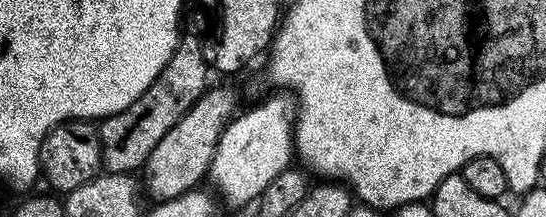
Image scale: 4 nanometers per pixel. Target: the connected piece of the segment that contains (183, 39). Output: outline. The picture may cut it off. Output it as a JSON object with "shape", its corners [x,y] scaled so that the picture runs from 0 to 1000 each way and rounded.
{"shape":[[[337,147],[328,180],[328,207],[317,235],[306,304],[273,382],[269,415],[229,512],[214,512],[203,539],[187,544],[179,562],[181,654],[189,700],[189,779],[200,797],[238,797],[260,783],[273,733],[280,677],[310,622],[311,594],[368,456],[368,438],[383,406],[379,378],[383,304],[375,272],[372,189],[353,157]]]}

